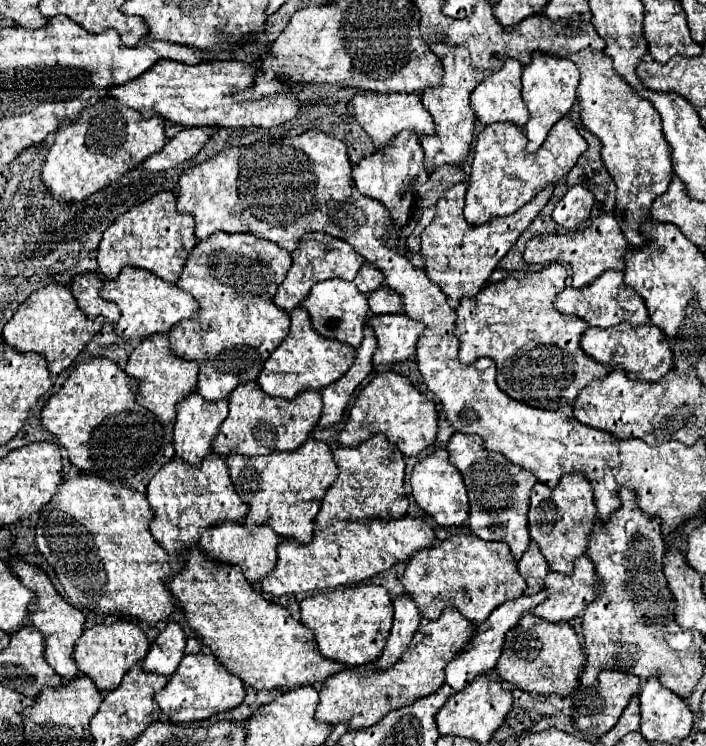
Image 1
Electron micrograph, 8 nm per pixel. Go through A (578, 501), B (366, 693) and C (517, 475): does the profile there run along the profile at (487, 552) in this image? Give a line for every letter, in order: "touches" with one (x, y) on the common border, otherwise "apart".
A: apart
B: touches (445, 610)
C: touches (497, 541)

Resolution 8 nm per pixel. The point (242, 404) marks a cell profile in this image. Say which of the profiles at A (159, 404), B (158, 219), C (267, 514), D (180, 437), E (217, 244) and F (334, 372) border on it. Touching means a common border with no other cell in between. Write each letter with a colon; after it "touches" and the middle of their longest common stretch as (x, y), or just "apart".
A: apart
B: apart
C: touches (269, 452)
D: touches (220, 425)
E: touches (240, 385)
F: touches (280, 397)

